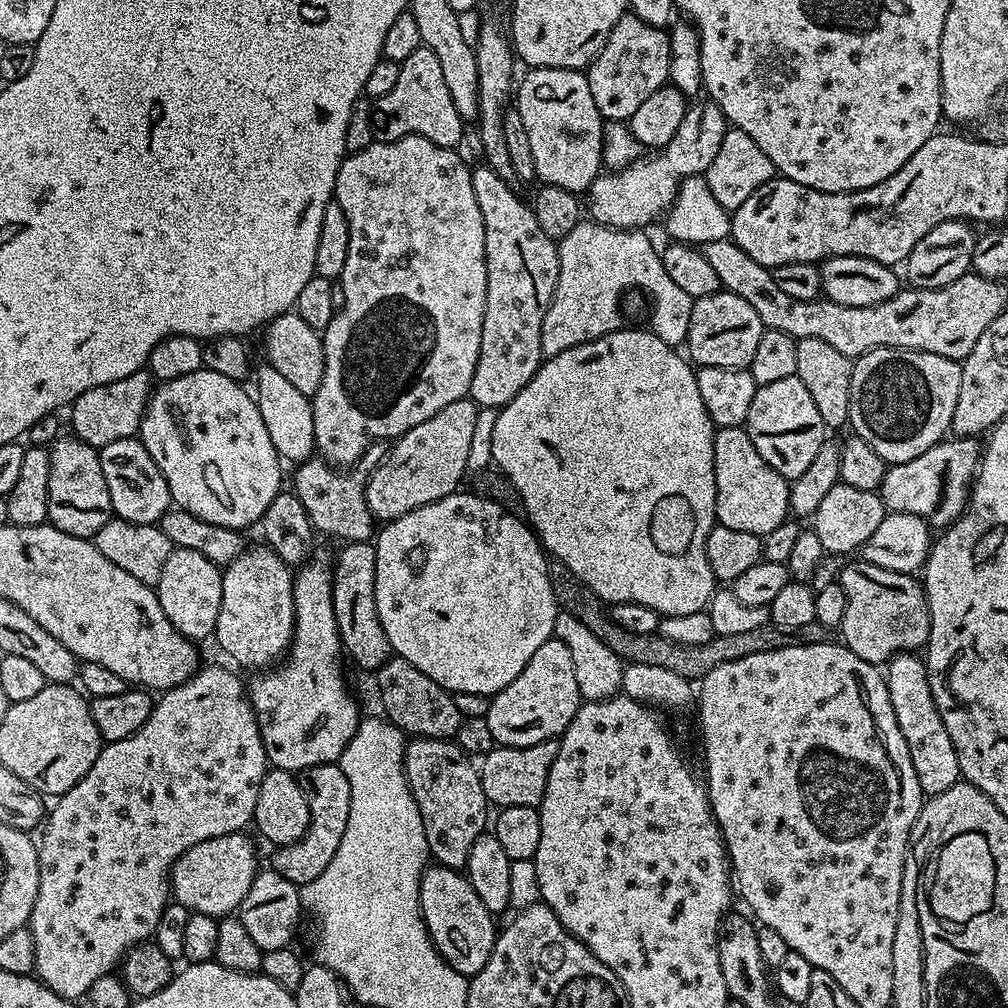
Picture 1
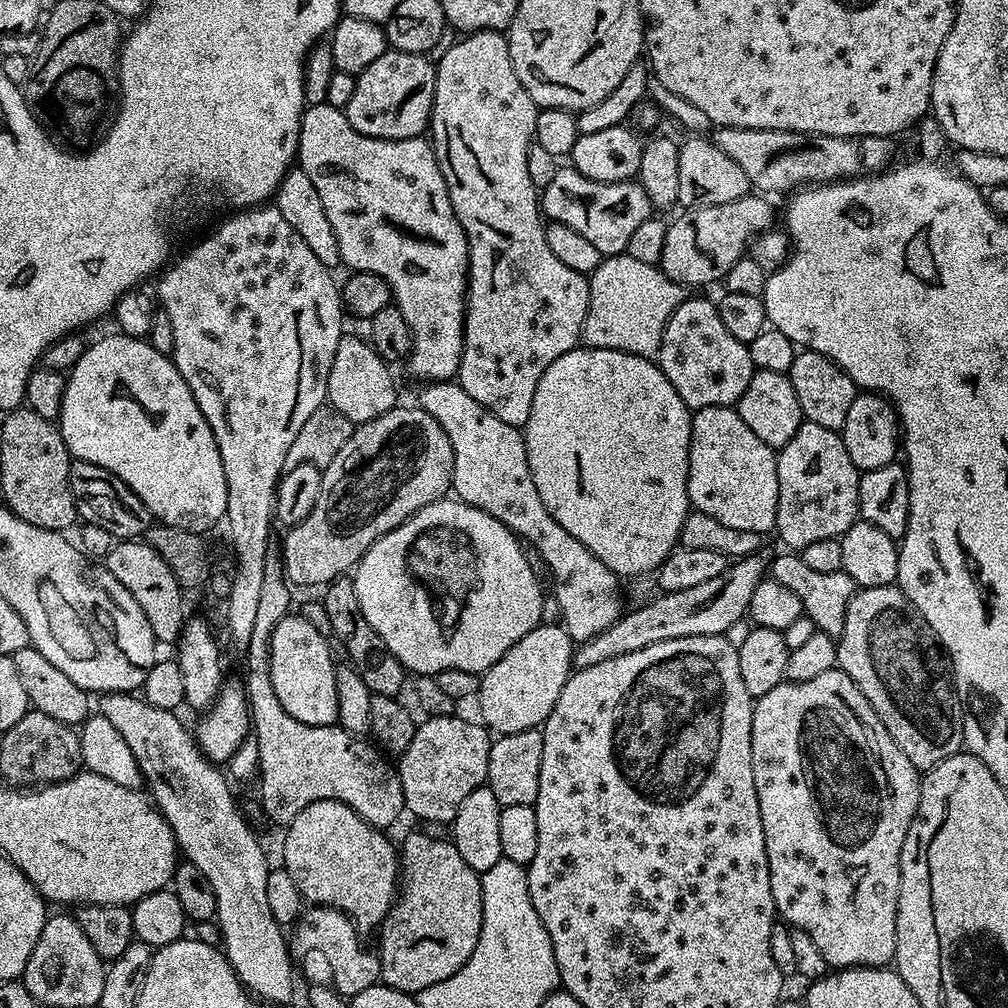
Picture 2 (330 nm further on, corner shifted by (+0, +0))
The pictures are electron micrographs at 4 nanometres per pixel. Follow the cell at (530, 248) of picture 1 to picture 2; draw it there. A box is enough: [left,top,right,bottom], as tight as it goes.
[430,31,590,429]

